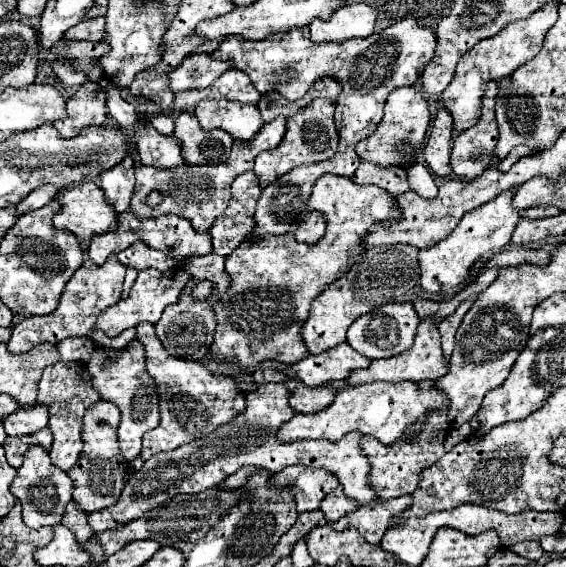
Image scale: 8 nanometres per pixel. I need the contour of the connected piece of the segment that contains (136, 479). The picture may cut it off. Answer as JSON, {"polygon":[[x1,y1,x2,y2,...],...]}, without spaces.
{"polygon":[[267,383,257,387,255,391,247,393,247,407,241,417,231,421,229,425,223,425,221,429,215,429,207,437,201,437,189,445,181,445,175,451,161,453,157,457,151,457,145,461,143,469,133,473,129,481,125,483,121,497,117,505,111,505,109,509,89,513,89,525,95,533,117,529,125,525,125,521,143,517,149,509,163,505,165,501,173,499,177,493,199,493,207,487,219,485,225,477,235,473,237,469,245,465,255,465,261,469,267,469,269,473,277,473,289,465,305,465,311,469,327,469,337,477,337,481,343,485,345,495,355,503,373,503,377,501,377,491,369,481,371,465,367,455,363,453,359,441,361,433,353,431,347,433,341,441,329,443,325,439,317,441,297,441,297,443,285,443,281,445,277,441,277,429,281,423,289,421,293,417,293,409,289,407,289,391,281,383]]}

